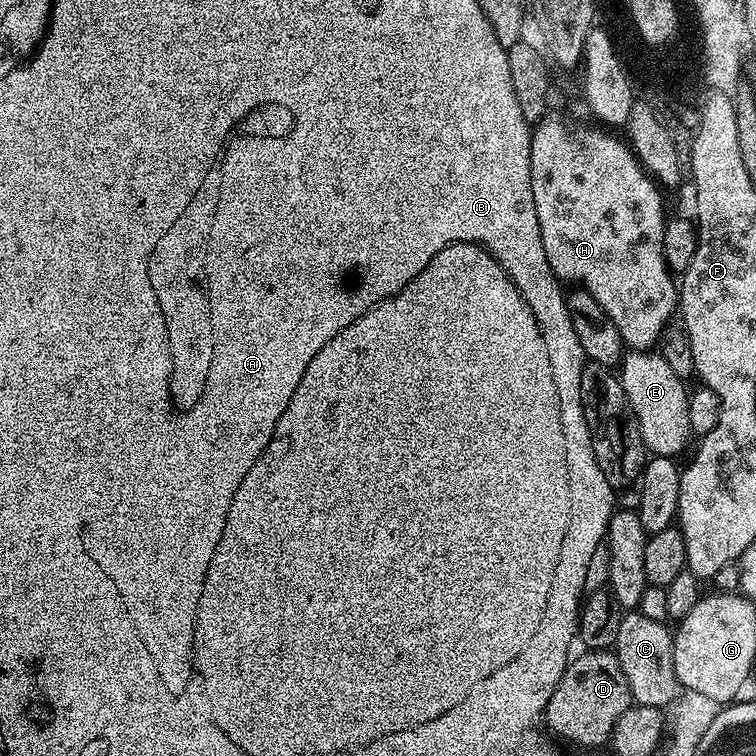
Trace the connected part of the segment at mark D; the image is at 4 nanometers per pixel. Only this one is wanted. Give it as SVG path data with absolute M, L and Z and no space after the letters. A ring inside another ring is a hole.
M584 650L581 653L577 660L575 657L569 663L558 686L554 686L544 711L543 723L553 737L561 736L584 748L596 748L611 741L618 718L626 714L634 701L630 694L630 682L626 682L626 674L622 674L622 666L618 666L615 651Z

